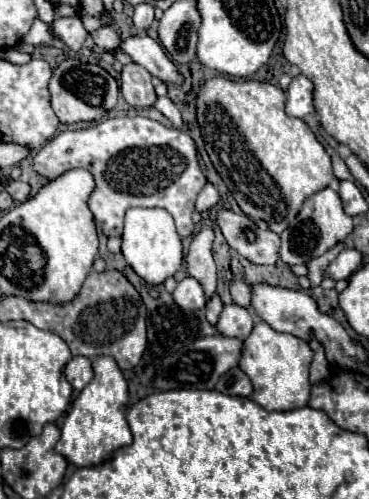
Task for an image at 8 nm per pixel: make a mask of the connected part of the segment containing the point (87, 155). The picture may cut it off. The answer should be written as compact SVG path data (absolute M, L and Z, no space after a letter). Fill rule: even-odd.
M143 115L109 117L85 129L57 133L33 159L33 169L47 179L75 167L83 167L95 177L97 189L89 199L89 207L97 227L107 237L121 235L123 215L129 207L161 207L171 213L181 237L193 233L191 211L207 179L199 169L197 149L187 133L165 127Z

